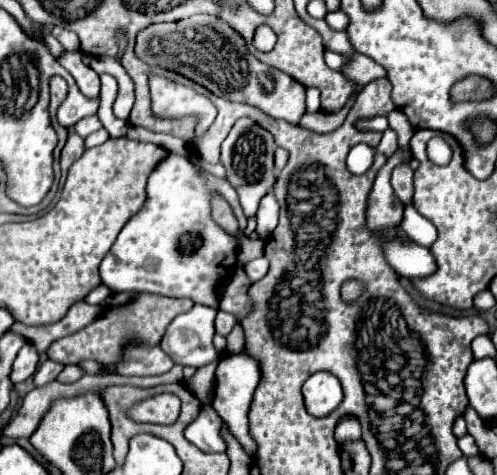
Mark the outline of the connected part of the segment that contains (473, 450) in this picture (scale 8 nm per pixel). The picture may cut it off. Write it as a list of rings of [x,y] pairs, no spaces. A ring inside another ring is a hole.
[[[470,435],[460,437],[460,439],[458,439],[458,447],[462,449],[462,453],[464,453],[466,457],[468,457],[468,455],[476,455],[476,453],[480,453],[478,447],[476,447],[476,443],[474,443],[474,439],[472,439]]]

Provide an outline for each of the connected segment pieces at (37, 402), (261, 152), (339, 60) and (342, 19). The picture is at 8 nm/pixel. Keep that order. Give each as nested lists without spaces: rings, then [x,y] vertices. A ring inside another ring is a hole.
[[[175,365],[172,368],[172,371],[164,373],[164,375],[156,375],[156,377],[122,377],[122,375],[84,375],[80,381],[76,381],[76,383],[70,383],[70,385],[64,385],[64,383],[60,383],[60,381],[52,381],[52,383],[48,383],[48,385],[44,385],[44,387],[36,387],[36,389],[32,389],[30,393],[26,393],[26,397],[24,397],[24,401],[22,401],[22,405],[20,405],[20,409],[18,409],[18,413],[16,413],[16,417],[4,427],[4,435],[6,437],[12,437],[12,439],[20,439],[20,437],[30,437],[34,431],[36,431],[36,427],[40,425],[40,421],[42,421],[42,417],[48,413],[48,409],[52,407],[52,403],[56,401],[56,399],[62,399],[62,397],[76,397],[76,395],[84,395],[84,393],[88,393],[90,389],[96,389],[96,387],[102,387],[102,385],[138,385],[138,387],[156,387],[156,385],[160,385],[160,383],[176,383],[181,382],[184,379],[183,375],[183,366]]]
[[[240,117],[226,141],[222,143],[222,155],[220,163],[226,167],[226,179],[236,189],[240,197],[240,205],[244,209],[244,215],[250,217],[256,213],[260,199],[272,189],[274,185],[274,135],[260,127],[256,121],[248,117]]]
[[[326,51],[326,53],[324,53],[324,59],[326,59],[326,65],[328,65],[328,67],[332,67],[332,69],[336,69],[336,71],[340,71],[340,67],[347,64],[349,60],[343,55],[332,53],[332,51]]]
[[[342,11],[328,13],[328,15],[326,15],[326,23],[328,23],[332,29],[336,29],[336,31],[344,31],[344,29],[348,27],[348,17],[346,17],[346,13],[342,13]]]

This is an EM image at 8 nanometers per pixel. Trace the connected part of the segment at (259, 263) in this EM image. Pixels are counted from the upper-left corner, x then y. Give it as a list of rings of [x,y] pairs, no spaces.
[[[254,259],[254,261],[250,261],[250,263],[244,265],[244,271],[250,277],[250,281],[258,281],[258,279],[262,279],[266,275],[268,261],[266,259]]]

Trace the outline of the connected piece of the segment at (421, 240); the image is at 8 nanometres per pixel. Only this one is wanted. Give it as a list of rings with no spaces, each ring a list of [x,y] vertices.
[[[412,205],[404,207],[404,221],[402,221],[402,231],[418,245],[430,247],[436,239],[436,227],[424,219]]]

